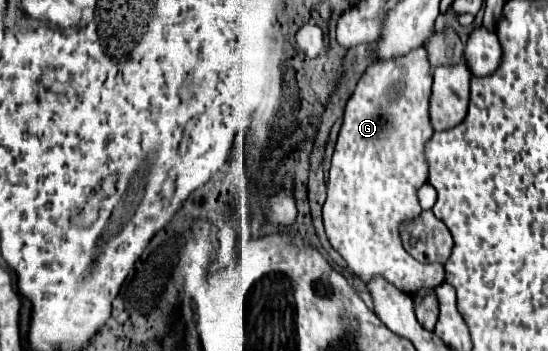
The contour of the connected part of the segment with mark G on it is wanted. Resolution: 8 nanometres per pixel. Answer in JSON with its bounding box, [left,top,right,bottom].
[324,48,444,294]

